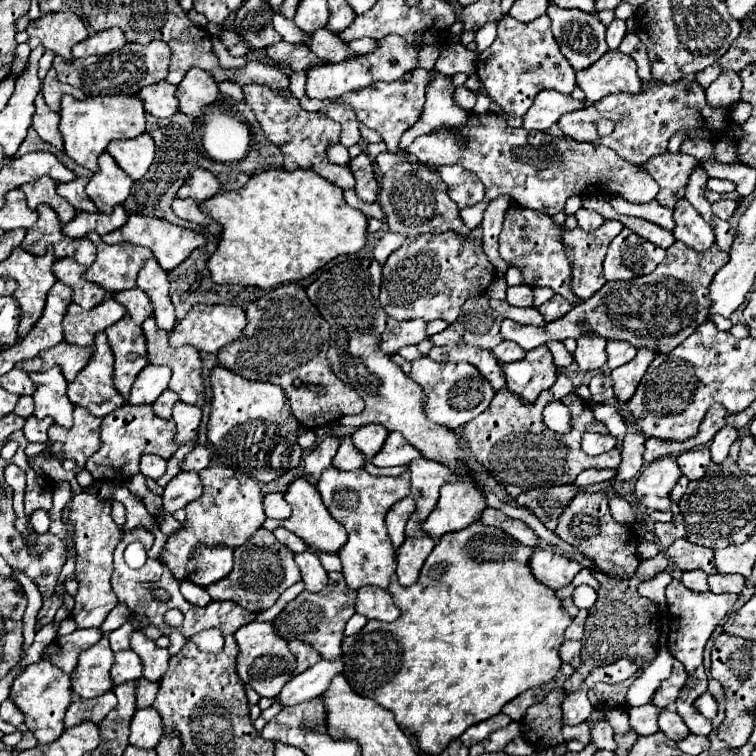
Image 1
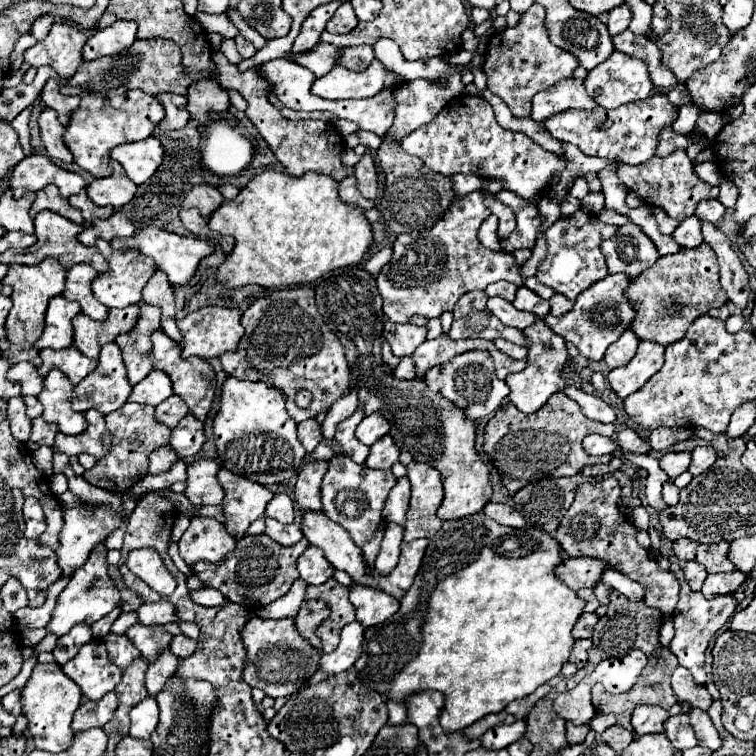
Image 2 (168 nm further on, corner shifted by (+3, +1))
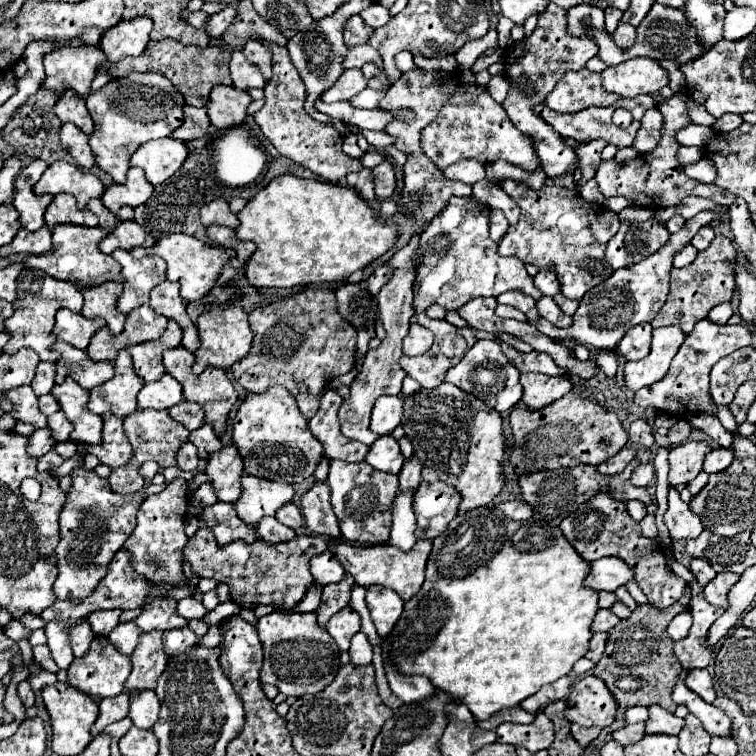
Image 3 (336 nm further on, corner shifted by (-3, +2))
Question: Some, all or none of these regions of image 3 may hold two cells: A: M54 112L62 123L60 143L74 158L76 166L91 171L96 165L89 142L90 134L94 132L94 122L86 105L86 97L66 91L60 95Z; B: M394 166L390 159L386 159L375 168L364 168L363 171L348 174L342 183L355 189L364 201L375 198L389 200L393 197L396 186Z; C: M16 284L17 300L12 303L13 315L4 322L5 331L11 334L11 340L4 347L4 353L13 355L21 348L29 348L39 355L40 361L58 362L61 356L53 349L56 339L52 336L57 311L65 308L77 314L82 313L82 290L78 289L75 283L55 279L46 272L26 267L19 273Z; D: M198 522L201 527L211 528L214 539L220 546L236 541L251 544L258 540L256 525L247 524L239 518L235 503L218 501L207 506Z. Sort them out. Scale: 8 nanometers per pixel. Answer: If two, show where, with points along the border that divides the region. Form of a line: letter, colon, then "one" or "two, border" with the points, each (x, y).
A: two, border (62, 124), (70, 122), (89, 135)
B: two, border (372, 169), (373, 190), (376, 197)
C: one
D: one

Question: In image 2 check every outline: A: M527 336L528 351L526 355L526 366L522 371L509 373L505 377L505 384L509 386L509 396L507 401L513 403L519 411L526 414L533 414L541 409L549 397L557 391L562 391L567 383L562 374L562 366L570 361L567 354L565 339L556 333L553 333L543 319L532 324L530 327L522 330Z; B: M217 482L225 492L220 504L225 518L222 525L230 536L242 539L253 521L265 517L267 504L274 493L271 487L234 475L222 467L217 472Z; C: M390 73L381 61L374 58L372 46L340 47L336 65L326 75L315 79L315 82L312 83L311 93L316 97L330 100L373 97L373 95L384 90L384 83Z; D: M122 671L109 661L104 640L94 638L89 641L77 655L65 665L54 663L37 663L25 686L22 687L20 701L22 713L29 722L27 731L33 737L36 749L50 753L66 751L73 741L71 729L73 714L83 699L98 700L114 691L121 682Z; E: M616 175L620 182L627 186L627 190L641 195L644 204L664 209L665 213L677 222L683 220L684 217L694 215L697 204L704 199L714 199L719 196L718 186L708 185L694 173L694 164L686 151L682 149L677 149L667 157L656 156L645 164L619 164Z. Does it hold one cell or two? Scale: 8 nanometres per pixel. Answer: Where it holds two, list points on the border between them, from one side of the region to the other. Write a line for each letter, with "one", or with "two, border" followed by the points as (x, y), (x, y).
A: one
B: one
C: two, border (374, 58), (360, 70), (353, 70), (343, 64), (336, 64)
D: two, border (61, 666), (60, 668), (78, 687), (83, 698)
E: one

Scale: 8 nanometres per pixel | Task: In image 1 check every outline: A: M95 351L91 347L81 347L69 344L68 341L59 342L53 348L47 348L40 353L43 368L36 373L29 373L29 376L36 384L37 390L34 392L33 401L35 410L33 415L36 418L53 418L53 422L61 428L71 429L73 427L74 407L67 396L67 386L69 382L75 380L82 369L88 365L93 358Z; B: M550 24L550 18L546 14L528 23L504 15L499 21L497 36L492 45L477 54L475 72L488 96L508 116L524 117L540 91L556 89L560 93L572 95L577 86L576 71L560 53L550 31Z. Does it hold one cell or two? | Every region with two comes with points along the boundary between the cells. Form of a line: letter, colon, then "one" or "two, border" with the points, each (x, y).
A: two, border (42, 370), (56, 365), (68, 382)
B: one

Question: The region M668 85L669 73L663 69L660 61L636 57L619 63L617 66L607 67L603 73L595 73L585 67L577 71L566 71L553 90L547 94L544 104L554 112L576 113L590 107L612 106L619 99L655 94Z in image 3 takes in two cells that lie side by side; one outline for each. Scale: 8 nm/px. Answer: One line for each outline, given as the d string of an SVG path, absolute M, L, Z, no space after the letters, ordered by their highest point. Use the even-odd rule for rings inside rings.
M636 57L603 70L603 86L621 99L659 92L669 85L669 73L660 61Z
M588 68L568 70L563 73L555 87L547 94L544 104L554 112L576 113L590 107L612 106L621 96L607 92L603 86L602 73Z

